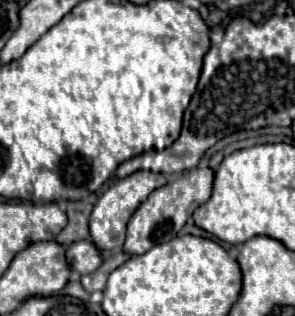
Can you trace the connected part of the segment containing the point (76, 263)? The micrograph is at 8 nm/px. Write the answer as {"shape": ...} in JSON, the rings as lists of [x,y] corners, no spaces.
{"shape":[[[81,240],[81,242],[73,242],[71,246],[67,246],[67,264],[71,270],[79,272],[79,274],[91,274],[101,266],[101,254],[99,250],[93,246],[91,240]]]}

